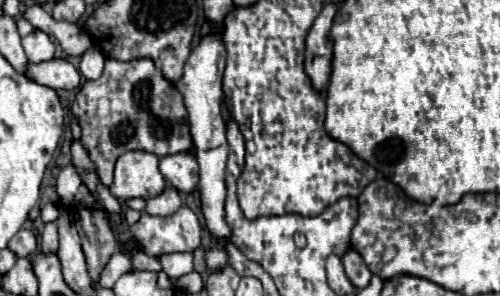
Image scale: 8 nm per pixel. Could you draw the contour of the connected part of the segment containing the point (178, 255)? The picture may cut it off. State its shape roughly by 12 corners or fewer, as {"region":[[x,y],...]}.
{"region":[[191,252],[159,256],[169,278],[181,278],[193,272]]}

